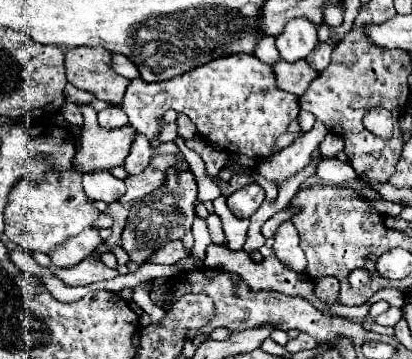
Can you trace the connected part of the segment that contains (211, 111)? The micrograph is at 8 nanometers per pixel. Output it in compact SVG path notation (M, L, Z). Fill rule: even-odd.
M241 53L215 59L161 83L133 79L125 91L121 109L127 113L129 123L147 139L155 137L157 119L167 109L175 109L197 125L205 141L219 145L225 153L261 159L273 155L275 141L287 133L289 123L299 115L299 99L287 91L279 91L271 65L259 61L255 55Z

